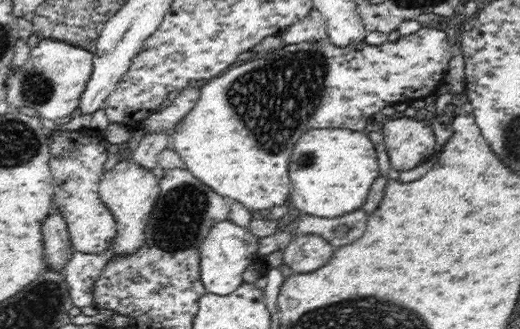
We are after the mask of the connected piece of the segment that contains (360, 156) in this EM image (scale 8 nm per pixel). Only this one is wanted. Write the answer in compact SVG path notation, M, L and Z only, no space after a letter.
M326 128L326 130L308 130L300 142L296 142L294 150L292 150L292 162L290 162L290 180L292 180L292 194L290 194L290 202L294 204L298 210L304 210L301 214L314 215L320 218L336 218L342 216L346 212L354 212L356 208L362 206L366 194L370 192L370 186L374 182L374 178L378 176L378 160L376 160L376 152L374 152L374 146L370 139L366 136L367 132L355 131L350 129L337 129Z

